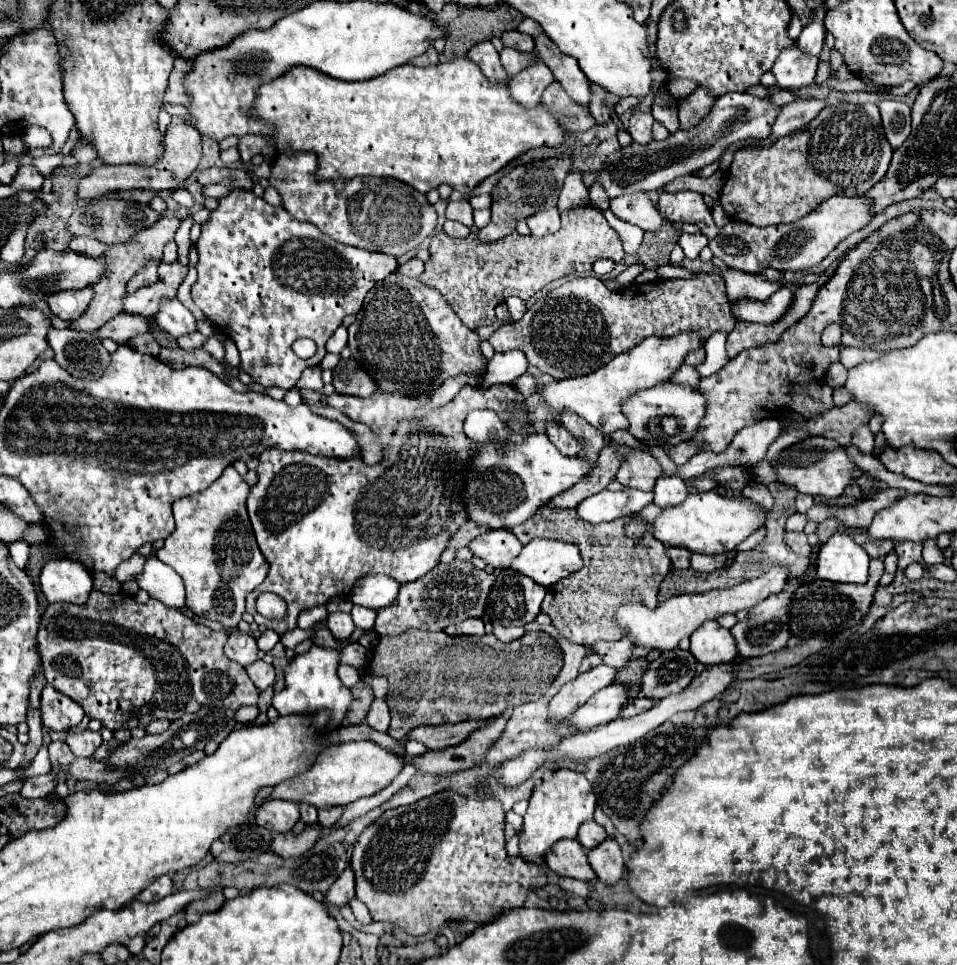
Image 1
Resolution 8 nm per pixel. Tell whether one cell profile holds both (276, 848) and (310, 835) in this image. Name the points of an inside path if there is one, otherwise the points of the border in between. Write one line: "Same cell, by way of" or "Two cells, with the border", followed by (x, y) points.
Same cell, by way of (293, 850)

